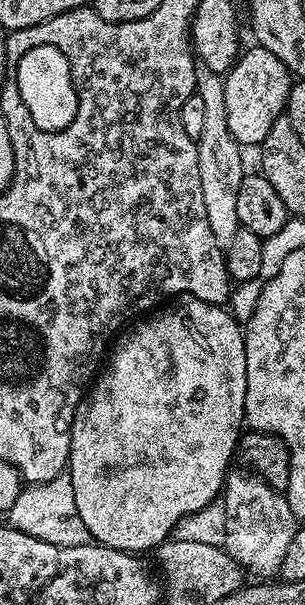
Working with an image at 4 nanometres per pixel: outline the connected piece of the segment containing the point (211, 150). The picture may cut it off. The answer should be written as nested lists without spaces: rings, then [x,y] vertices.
[[[200,64],[195,67],[195,93],[201,96],[201,101],[205,104],[203,130],[195,144],[197,169],[201,171],[201,196],[205,199],[205,217],[209,219],[209,228],[217,244],[225,248],[241,228],[237,220],[237,191],[241,189],[245,169],[243,170],[244,151],[239,142],[233,140],[233,132],[229,132],[229,120],[225,120],[223,79],[224,75],[213,72],[213,68]]]

